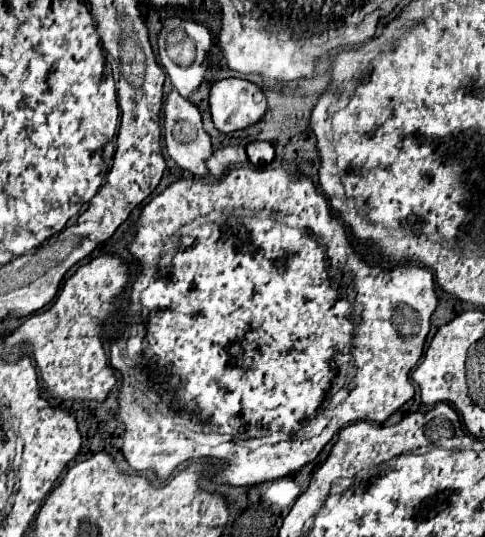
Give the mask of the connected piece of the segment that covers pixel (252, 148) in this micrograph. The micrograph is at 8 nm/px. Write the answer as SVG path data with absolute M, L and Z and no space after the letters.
M251 142L247 146L247 156L255 168L267 168L273 160L273 146L269 142Z

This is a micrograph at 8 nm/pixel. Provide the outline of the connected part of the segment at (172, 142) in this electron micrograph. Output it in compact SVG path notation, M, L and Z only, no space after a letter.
M171 90L165 104L163 104L163 116L165 116L165 144L167 144L167 154L185 170L197 174L197 176L207 176L207 166L205 160L211 156L211 140L207 132L203 130L201 124L201 114L199 110L183 98L177 90Z

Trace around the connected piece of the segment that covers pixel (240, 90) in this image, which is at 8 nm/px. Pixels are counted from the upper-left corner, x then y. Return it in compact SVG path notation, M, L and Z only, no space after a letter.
M225 78L211 86L209 112L215 128L223 134L255 124L265 108L265 94L249 80Z

